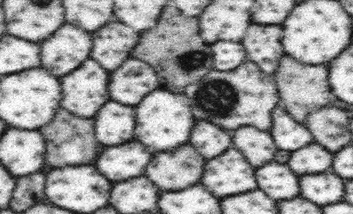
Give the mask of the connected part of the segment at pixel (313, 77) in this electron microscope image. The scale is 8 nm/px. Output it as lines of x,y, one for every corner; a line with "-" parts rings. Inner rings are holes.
284,55
274,81
280,91
284,109
296,119
306,121
308,113
330,105
332,91
328,85
328,69
324,65
300,65

